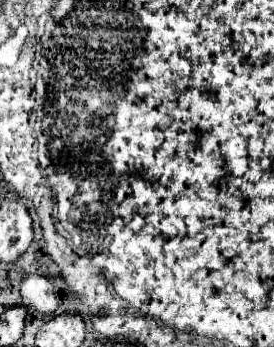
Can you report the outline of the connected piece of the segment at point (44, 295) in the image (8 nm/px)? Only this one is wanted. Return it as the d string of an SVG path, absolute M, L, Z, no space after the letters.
M28 273L22 279L20 293L24 297L24 303L30 307L36 307L40 313L54 313L60 303L58 293L54 291L54 285L48 275Z

